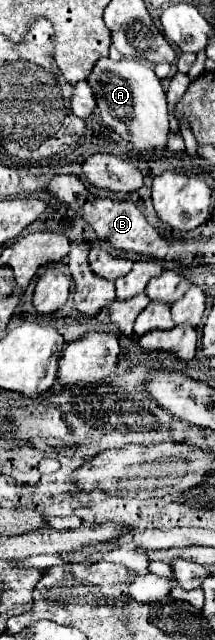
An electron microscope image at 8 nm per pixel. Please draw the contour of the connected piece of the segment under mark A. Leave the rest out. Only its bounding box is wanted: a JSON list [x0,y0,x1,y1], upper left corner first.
[89,57,169,153]

